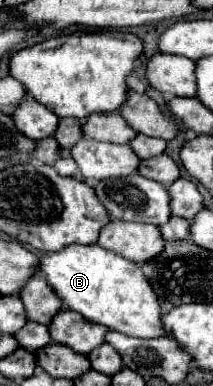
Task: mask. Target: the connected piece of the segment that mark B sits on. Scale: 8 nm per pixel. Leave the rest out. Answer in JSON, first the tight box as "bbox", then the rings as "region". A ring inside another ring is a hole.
{"bbox":[39,244,165,338],"region":[[[71,244],[65,250],[49,252],[39,260],[39,274],[53,286],[65,308],[83,314],[89,322],[103,324],[109,330],[135,338],[165,336],[161,324],[161,302],[155,290],[151,290],[147,278],[143,278],[141,266],[101,248],[99,244]]]}

